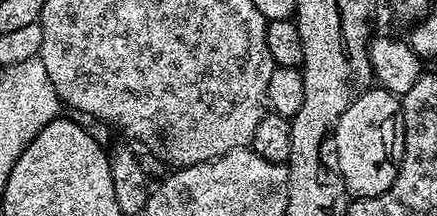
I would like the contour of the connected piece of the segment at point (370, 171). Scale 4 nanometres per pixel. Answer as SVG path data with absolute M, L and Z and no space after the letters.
M371 88L345 110L332 131L332 150L336 169L347 191L360 198L380 196L392 188L398 175L398 164L406 149L402 121L402 100L397 93L383 88Z

